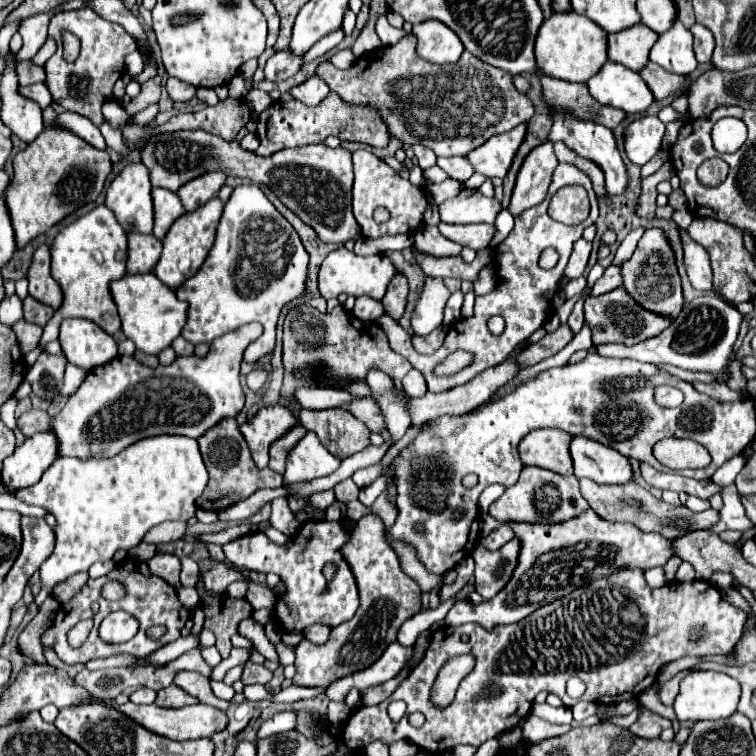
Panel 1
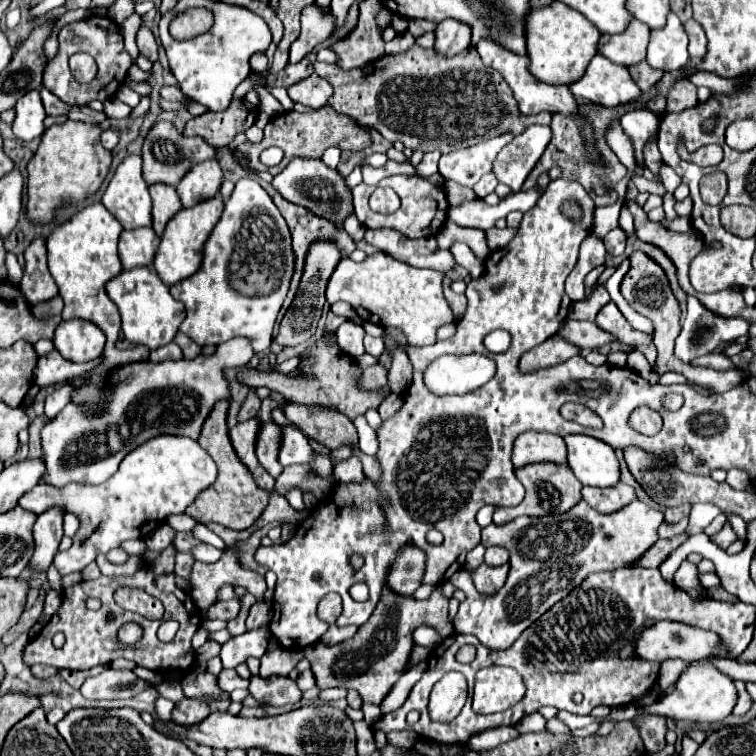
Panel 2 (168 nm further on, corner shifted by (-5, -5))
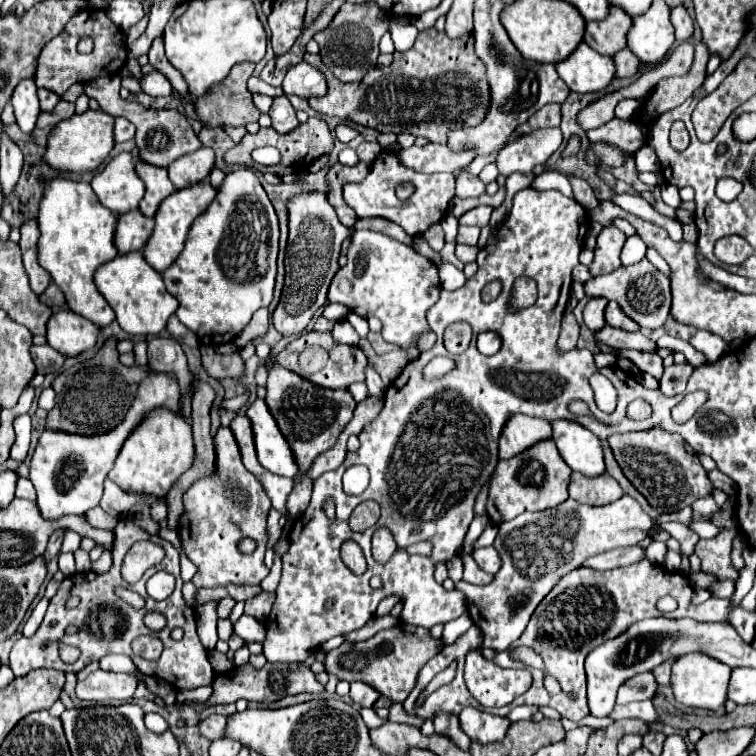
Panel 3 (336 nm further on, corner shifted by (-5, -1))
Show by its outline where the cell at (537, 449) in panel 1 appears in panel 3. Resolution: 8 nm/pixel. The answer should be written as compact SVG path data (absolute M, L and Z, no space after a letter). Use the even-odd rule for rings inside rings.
M514 415L508 419L502 435L500 435L500 459L514 457L524 449L536 445L536 441L552 439L552 427L544 419Z

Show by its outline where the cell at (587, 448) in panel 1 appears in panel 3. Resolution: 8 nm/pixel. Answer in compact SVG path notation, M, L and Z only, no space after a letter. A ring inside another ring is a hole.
M562 419L554 421L552 429L552 441L556 443L562 459L568 463L572 471L580 471L586 477L606 473L602 443L594 433L590 433L582 425Z

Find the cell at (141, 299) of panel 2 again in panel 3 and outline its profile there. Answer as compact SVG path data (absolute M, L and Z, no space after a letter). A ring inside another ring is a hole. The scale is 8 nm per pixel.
M142 253L118 255L96 271L94 281L98 291L114 309L116 321L130 335L160 335L166 329L170 315L176 313L178 301L166 291L162 275L144 261Z

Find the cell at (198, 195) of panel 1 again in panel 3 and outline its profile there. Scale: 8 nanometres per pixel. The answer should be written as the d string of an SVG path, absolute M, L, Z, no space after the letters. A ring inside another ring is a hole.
M202 147L194 153L178 157L168 167L168 175L176 189L184 189L208 179L212 169L214 169L214 151L208 147Z

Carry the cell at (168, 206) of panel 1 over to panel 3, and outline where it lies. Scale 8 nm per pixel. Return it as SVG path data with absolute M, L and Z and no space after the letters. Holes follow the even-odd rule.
M134 149L134 157L136 157L136 173L142 177L142 181L146 183L146 195L140 201L140 211L146 217L154 217L160 203L170 197L176 189L172 185L172 181L168 179L166 169L162 167L154 167L154 165L146 165L142 161L138 161L138 151Z

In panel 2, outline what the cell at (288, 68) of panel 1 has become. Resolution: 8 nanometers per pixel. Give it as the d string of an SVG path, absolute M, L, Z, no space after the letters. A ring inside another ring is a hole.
M312 3L306 5L306 9L302 9L300 23L302 33L290 47L290 63L298 63L308 51L322 43L334 31L336 17L332 15L332 11L324 11L318 3Z

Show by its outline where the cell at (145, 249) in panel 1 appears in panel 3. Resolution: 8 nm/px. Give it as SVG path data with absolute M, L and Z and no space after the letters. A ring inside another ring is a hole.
M130 211L124 217L118 217L114 245L122 255L142 251L152 231L154 231L154 219L144 217L140 211Z

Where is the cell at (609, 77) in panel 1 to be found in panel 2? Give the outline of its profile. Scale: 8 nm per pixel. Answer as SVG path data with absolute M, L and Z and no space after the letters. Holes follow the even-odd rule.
M596 55L590 61L580 81L570 83L570 91L574 97L606 107L638 101L640 97L640 89L632 77L628 77L628 69L624 65L608 61L602 55Z

